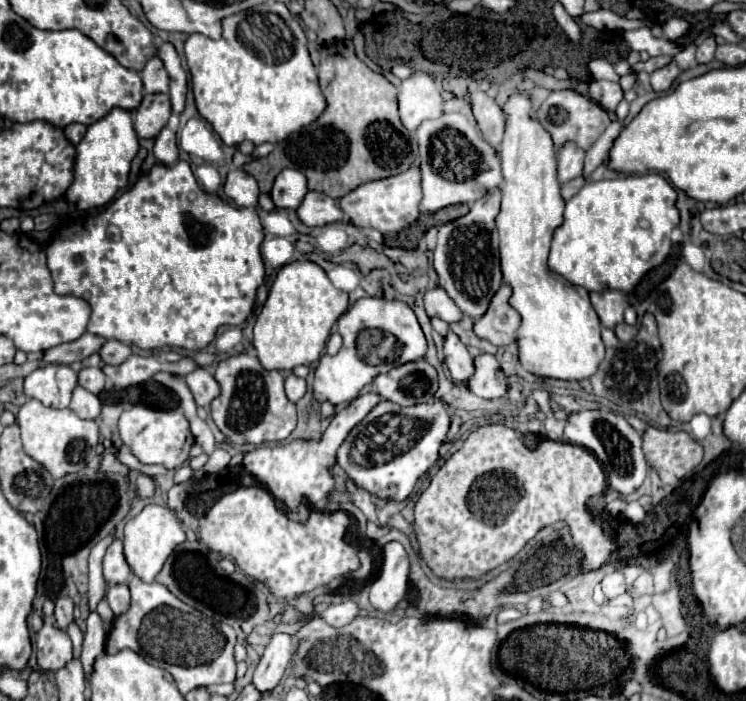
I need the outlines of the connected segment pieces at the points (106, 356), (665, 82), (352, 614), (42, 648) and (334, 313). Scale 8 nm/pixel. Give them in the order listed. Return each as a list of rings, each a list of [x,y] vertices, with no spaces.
[[[107,341],[103,345],[103,351],[99,351],[99,355],[103,357],[103,361],[107,365],[121,365],[121,363],[125,363],[133,355],[133,351],[131,351],[131,345],[127,345],[127,343]]]
[[[669,63],[667,67],[663,67],[659,71],[653,71],[651,73],[651,87],[653,87],[653,91],[657,91],[657,93],[667,91],[673,85],[673,81],[677,79],[677,75],[679,75],[679,67],[675,63]]]
[[[345,601],[345,603],[337,603],[337,605],[329,605],[323,607],[319,613],[329,625],[333,627],[343,627],[347,623],[351,623],[351,619],[355,619],[359,615],[359,607],[353,601]]]
[[[49,621],[37,631],[37,663],[43,671],[57,671],[73,659],[71,639]]]
[[[293,261],[279,269],[269,297],[257,317],[253,347],[265,369],[293,371],[297,365],[319,361],[325,341],[337,319],[347,311],[349,295],[329,281],[327,273],[311,261]]]

